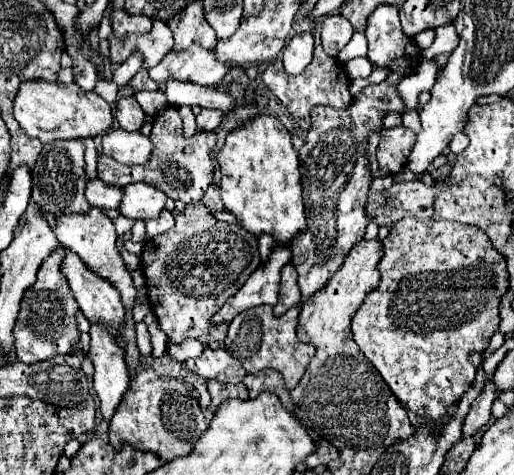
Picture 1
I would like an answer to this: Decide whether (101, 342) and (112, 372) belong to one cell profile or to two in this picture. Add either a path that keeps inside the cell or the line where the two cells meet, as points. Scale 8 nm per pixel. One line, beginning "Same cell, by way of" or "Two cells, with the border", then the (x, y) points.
Same cell, by way of (104, 357)

